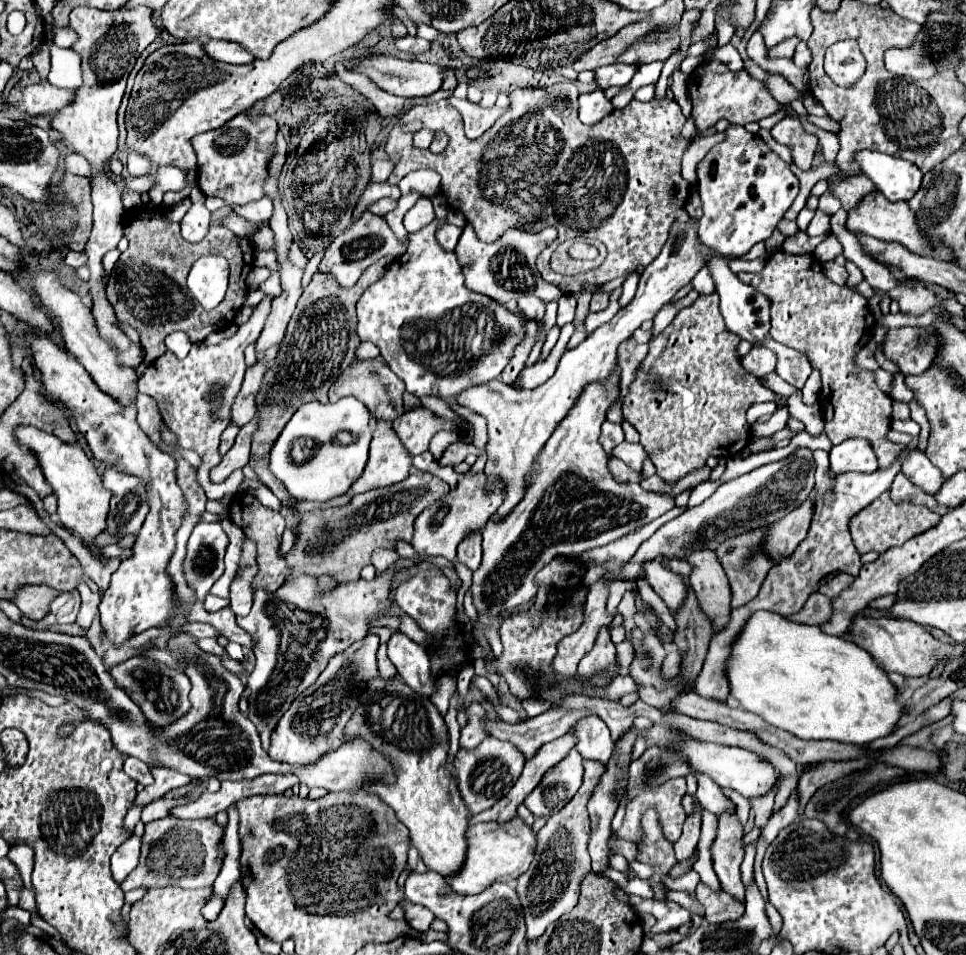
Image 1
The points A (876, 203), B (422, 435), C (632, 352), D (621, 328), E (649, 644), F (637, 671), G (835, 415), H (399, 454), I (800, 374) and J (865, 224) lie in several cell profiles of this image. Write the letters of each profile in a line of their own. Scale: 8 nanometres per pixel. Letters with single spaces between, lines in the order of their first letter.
A J
B
C
D
E F
G
H
I

